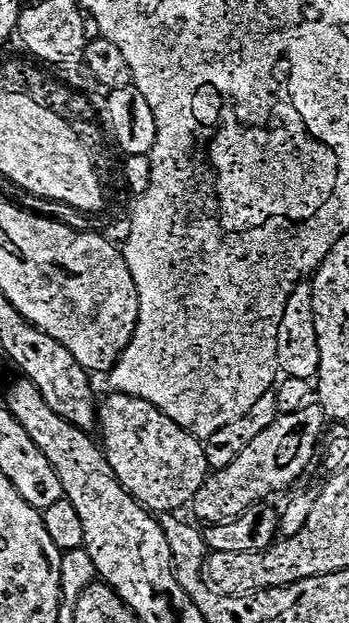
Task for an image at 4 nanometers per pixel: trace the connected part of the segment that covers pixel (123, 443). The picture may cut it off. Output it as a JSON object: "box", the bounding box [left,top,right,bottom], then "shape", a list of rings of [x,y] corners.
{"box":[97,392,209,512],"shape":[[[118,392],[108,395],[108,398],[104,402],[102,399],[97,406],[97,431],[99,430],[100,434],[98,437],[101,439],[101,449],[107,456],[107,463],[116,480],[135,497],[140,506],[151,512],[175,512],[178,506],[190,503],[194,492],[209,473],[202,441],[173,420],[169,420],[169,416],[149,404],[149,400]]]}

